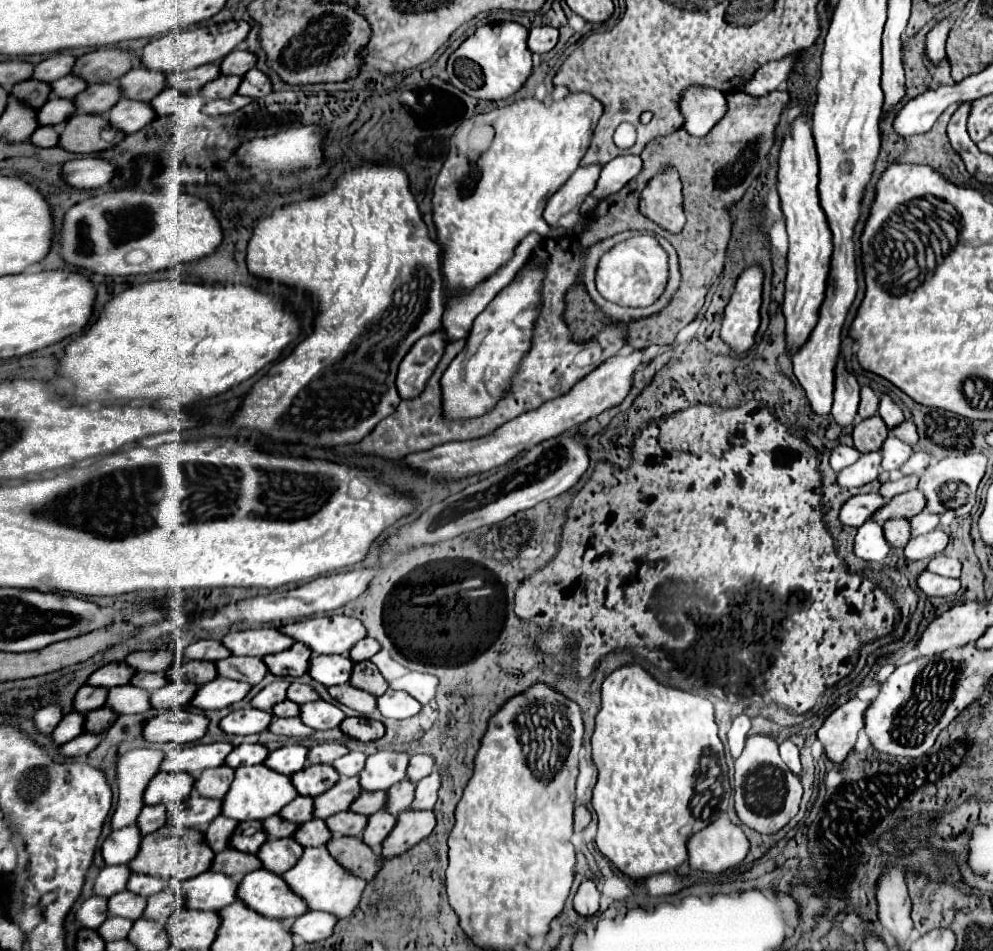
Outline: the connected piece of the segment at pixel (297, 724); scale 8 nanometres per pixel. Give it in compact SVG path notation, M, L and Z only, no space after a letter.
M273 717L271 725L269 725L269 731L275 733L275 735L287 735L287 737L307 737L307 735L315 733L299 717L291 717L291 719Z

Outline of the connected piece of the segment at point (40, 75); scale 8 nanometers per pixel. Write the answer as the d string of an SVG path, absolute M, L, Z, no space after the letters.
M55 53L55 55L51 55L45 61L41 61L35 67L33 77L39 79L39 81L51 81L53 83L53 81L69 75L73 65L75 65L75 61L77 61L77 57L73 57L69 53Z

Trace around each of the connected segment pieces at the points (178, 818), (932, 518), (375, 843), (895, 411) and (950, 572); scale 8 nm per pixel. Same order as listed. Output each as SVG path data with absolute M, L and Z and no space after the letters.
M195 791L191 797L183 803L175 803L171 807L171 823L183 825L183 827L195 827L195 829L207 829L207 825L221 815L221 801L201 797Z
M923 511L923 513L915 515L911 519L911 537L933 531L939 525L939 519L941 519L941 515L935 515L935 513L929 513L929 511Z
M387 811L373 813L369 817L367 831L363 831L363 841L367 841L367 845L371 845L375 851L379 851L381 849L381 843L393 831L395 823L397 823L397 819L391 813L387 813Z
M883 395L881 397L881 405L879 405L879 415L881 415L881 419L885 421L885 425L887 425L887 429L889 431L893 431L897 425L901 425L903 423L903 413L901 413L901 409L891 401L891 397L887 397L887 395Z
M937 555L929 567L927 567L931 573L935 575L943 575L943 577L959 577L961 575L961 563L957 559L951 559L951 557L945 557L945 555Z

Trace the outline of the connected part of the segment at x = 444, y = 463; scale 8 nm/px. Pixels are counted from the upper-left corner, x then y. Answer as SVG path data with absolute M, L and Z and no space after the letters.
M645 349L633 351L631 355L609 357L593 373L589 373L579 383L575 383L569 393L543 403L539 409L533 409L533 411L527 411L527 413L519 415L517 419L501 425L493 433L489 433L485 437L479 437L479 439L443 443L443 445L437 445L433 449L427 449L427 451L411 453L403 461L409 467L417 467L417 469L427 471L431 477L443 477L443 479L449 479L449 481L457 481L457 479L463 479L463 477L469 477L469 475L477 475L477 473L483 473L483 471L497 469L497 467L509 463L521 451L527 451L531 445L537 445L539 441L557 437L557 435L573 429L575 425L581 425L587 419L603 413L605 409L619 405L631 389L633 373L637 369L641 369L641 365L643 365L643 355L645 355Z

